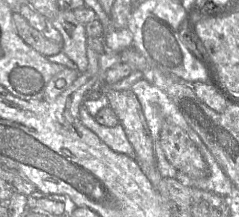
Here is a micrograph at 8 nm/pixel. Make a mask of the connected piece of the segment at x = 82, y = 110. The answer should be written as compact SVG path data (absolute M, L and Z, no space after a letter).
M81 104L79 108L79 117L82 124L96 134L111 150L135 159L134 149L121 124L117 124L114 127L99 124L95 118L89 114L83 104Z

